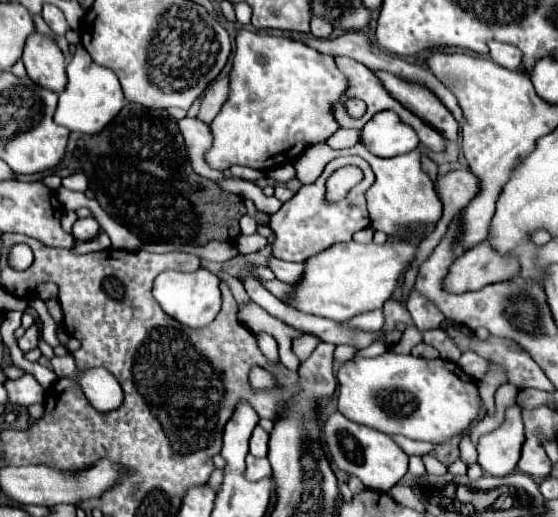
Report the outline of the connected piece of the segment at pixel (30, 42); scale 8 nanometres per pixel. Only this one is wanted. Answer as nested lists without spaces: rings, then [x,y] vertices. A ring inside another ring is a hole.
[[[38,32],[30,34],[24,46],[22,62],[26,66],[28,78],[52,92],[62,92],[66,88],[66,64],[64,54],[56,46],[54,38],[46,38]]]

